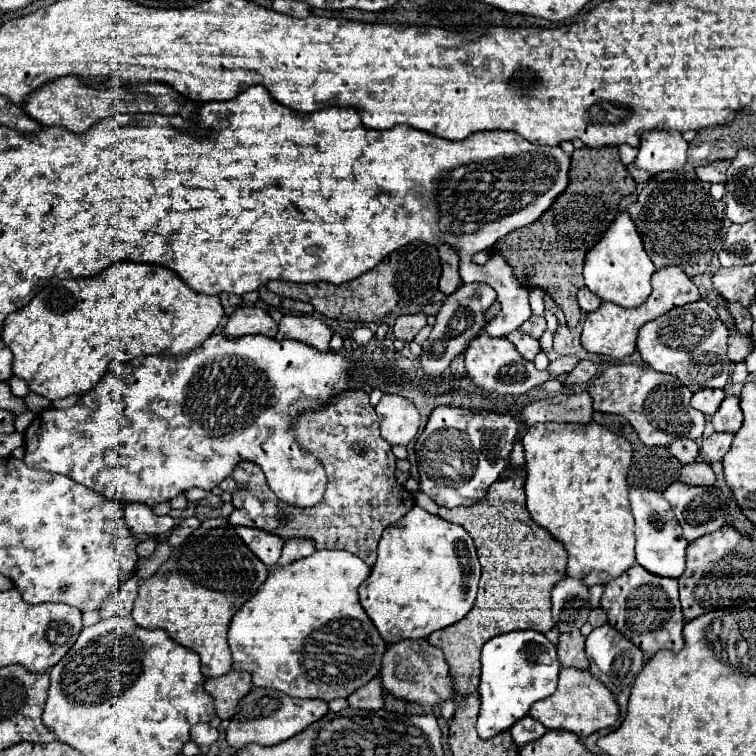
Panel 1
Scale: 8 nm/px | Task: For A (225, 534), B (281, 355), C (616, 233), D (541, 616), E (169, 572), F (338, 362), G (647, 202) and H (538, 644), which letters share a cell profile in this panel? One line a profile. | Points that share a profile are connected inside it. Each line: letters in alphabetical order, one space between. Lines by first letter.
A E
B F
C
D
G
H

